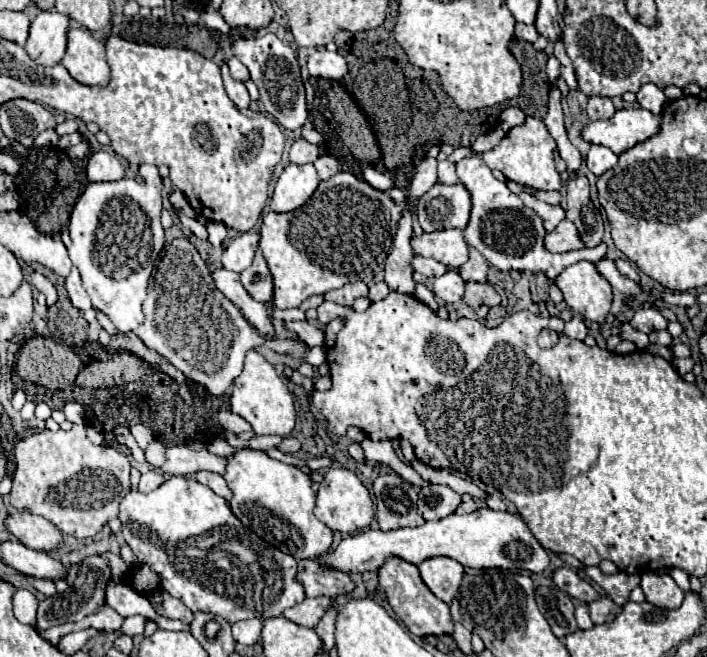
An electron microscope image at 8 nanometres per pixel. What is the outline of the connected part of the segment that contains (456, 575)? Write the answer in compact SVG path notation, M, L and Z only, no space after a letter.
M434 556L420 562L418 570L430 592L442 602L450 604L462 582L462 574L464 574L462 564L448 556Z

